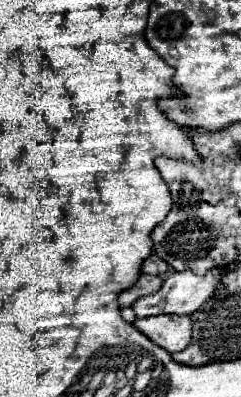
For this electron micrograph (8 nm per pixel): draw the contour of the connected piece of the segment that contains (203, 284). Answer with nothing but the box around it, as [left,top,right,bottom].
[133,268,221,318]

